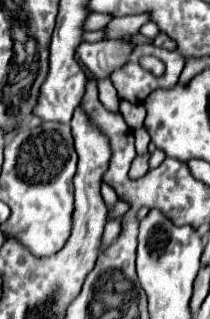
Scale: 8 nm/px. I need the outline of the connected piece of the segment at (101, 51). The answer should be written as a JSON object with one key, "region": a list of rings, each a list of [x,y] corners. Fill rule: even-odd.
{"region":[[[127,39],[115,41],[97,41],[97,43],[81,43],[77,47],[77,55],[81,63],[93,73],[97,81],[109,79],[111,73],[123,67],[133,53],[135,45]]]}

